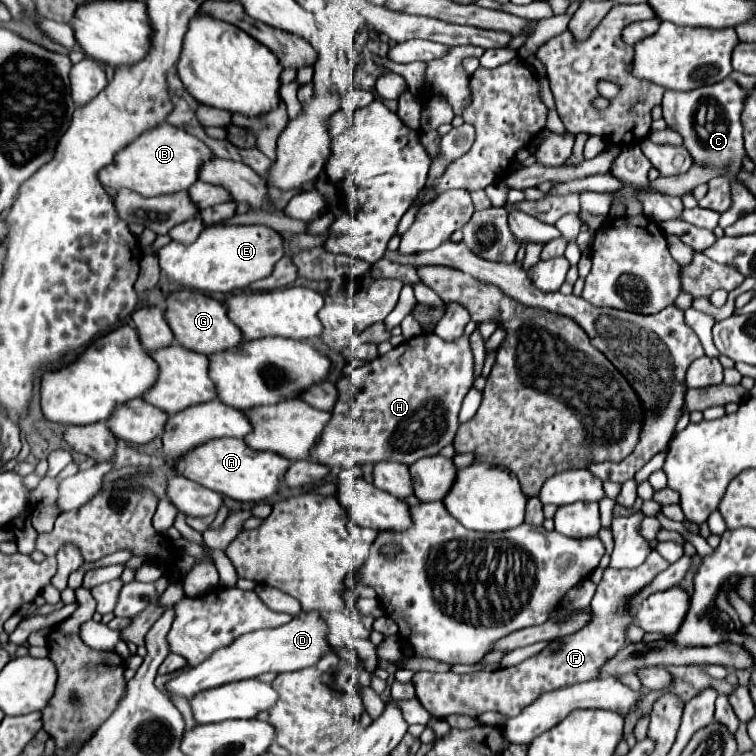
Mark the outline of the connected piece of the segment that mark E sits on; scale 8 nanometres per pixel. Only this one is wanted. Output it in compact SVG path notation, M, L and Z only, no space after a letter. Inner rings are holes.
M262 224L210 226L204 228L204 232L192 244L172 240L158 250L162 272L180 286L200 292L242 290L246 284L266 278L282 256L282 236Z

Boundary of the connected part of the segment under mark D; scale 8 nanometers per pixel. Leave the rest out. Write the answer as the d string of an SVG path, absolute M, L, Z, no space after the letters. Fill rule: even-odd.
M302 612L282 628L268 628L268 630L258 630L258 632L240 636L234 644L216 650L202 664L184 668L176 678L172 678L166 684L166 690L172 696L182 696L190 700L198 692L204 692L222 684L230 684L236 680L256 678L264 672L282 674L282 672L294 672L294 670L314 666L330 650L326 642L326 634L328 634L328 628L326 624L322 624L322 620L318 620L318 616L308 616L306 612Z

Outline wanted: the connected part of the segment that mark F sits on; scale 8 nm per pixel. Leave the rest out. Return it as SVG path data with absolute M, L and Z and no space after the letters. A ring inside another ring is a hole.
M652 550L648 560L634 570L606 568L592 600L590 622L576 634L550 640L540 654L512 668L502 668L494 672L484 670L484 672L470 672L470 674L416 672L414 686L416 686L416 696L420 704L436 718L448 718L450 714L466 714L476 718L488 710L500 712L506 718L514 718L520 714L522 708L532 704L544 692L598 678L598 668L610 656L614 656L614 652L618 652L618 648L622 648L622 644L626 642L626 628L634 620L634 614L628 606L630 600L642 588L652 584L652 580L660 572L664 572L668 566L670 564L656 550Z

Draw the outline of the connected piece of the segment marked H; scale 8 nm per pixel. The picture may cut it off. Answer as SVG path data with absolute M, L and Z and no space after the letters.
M436 334L414 336L338 382L338 404L312 458L330 468L352 468L352 464L384 460L410 466L424 456L434 456L452 444L460 404L472 384L474 356L466 334L458 340L442 340Z

